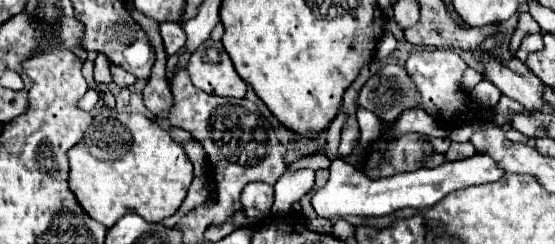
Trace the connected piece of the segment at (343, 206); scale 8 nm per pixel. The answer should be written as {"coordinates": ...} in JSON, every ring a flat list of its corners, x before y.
{"coordinates":[[472,155,470,159,462,159,462,161,448,161,440,167,434,169,418,169,412,173,398,173,392,177,384,177,378,181,368,179,362,171,358,171,356,167,348,165,342,159,332,161,330,167,330,179,326,181,324,187,320,187,310,203,314,207,314,211,318,213,318,217,330,219,332,215,360,215,360,217,382,217,382,215,390,215,398,209,424,209,424,207,434,207,438,201,442,201,448,193,458,191,458,189,466,189,472,185,484,185,484,183,492,183,496,179,500,179,504,175,504,171,500,169,500,165,490,157,490,155]]}

